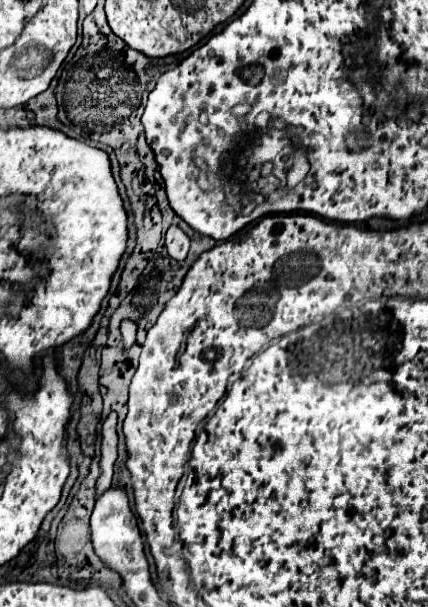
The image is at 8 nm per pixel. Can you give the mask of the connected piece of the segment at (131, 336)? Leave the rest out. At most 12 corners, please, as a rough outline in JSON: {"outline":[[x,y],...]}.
{"outline":[[124,320],[120,326],[124,348],[134,346],[138,324]]}

